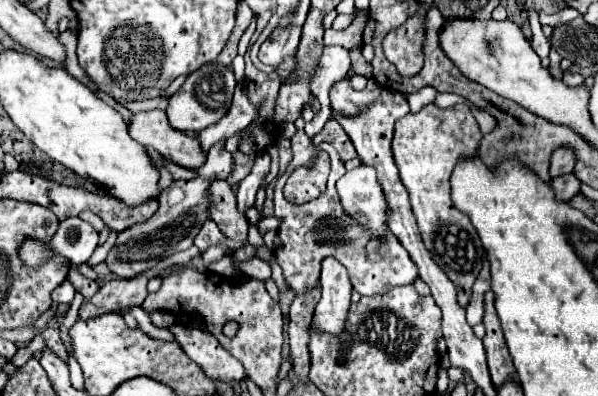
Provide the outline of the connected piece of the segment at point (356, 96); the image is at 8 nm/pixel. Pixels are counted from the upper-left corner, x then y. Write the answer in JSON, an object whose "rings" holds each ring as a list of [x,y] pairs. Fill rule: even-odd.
{"rings":[[[343,79],[343,83],[335,85],[335,89],[331,89],[331,107],[333,111],[345,115],[345,117],[357,117],[361,113],[365,113],[371,103],[377,101],[381,93],[381,87],[369,79],[367,81],[367,87],[361,89],[361,91],[355,91],[347,79]]]}

